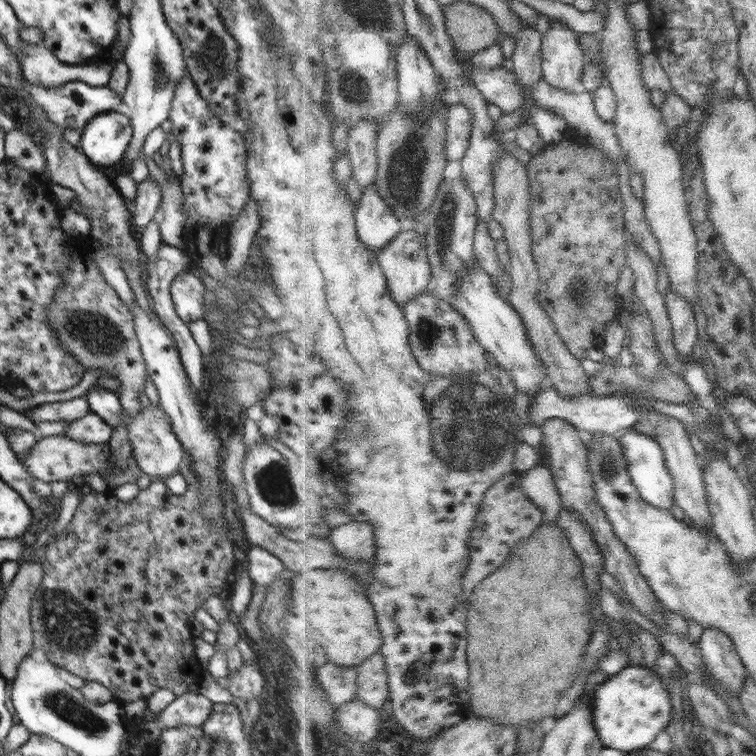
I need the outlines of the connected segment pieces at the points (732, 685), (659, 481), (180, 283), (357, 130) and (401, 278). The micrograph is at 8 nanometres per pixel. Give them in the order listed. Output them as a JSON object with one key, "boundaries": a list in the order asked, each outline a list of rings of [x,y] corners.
{"boundaries":[[[[708,628],[701,640],[708,672],[732,694],[742,697],[747,673],[735,640],[719,628]]],[[[634,428],[634,430],[630,429],[628,434],[621,437],[620,442],[624,444],[634,484],[643,494],[643,498],[649,503],[662,508],[662,510],[671,509],[672,506],[678,504],[675,498],[674,475],[668,466],[667,454],[659,441],[654,439],[652,435],[647,436],[644,432]]],[[[190,271],[178,274],[172,281],[171,299],[176,314],[185,323],[204,319],[204,292],[203,282]]],[[[362,119],[351,130],[349,152],[353,175],[366,191],[370,185],[377,183],[380,155],[379,155],[380,125],[376,119]]],[[[402,231],[394,241],[380,249],[379,259],[387,272],[394,299],[402,305],[403,309],[412,299],[420,297],[430,286],[433,276],[432,261],[428,255],[426,240],[420,238],[416,231]]]]}

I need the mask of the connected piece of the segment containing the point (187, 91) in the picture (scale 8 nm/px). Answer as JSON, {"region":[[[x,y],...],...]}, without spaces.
{"region":[[[184,76],[174,90],[169,119],[171,131],[181,146],[183,174],[181,188],[184,194],[186,222],[212,222],[218,218],[236,220],[250,194],[246,172],[247,148],[239,127],[228,127],[198,92],[193,79]]]}

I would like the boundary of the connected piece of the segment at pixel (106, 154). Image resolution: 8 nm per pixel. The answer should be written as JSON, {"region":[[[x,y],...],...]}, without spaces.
{"region":[[[117,111],[90,118],[80,131],[78,149],[94,165],[109,166],[122,161],[132,140],[130,119]]]}

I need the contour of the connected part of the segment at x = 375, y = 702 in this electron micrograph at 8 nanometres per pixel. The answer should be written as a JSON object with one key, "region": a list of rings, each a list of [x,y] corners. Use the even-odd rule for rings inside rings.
{"region":[[[383,651],[363,662],[359,669],[358,697],[368,704],[382,708],[391,696],[390,672]]]}

